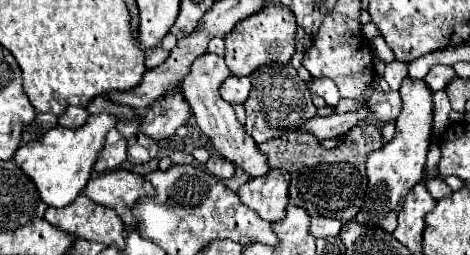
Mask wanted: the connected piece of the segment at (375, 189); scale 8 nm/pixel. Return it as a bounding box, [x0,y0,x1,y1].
[355,77,435,233]

